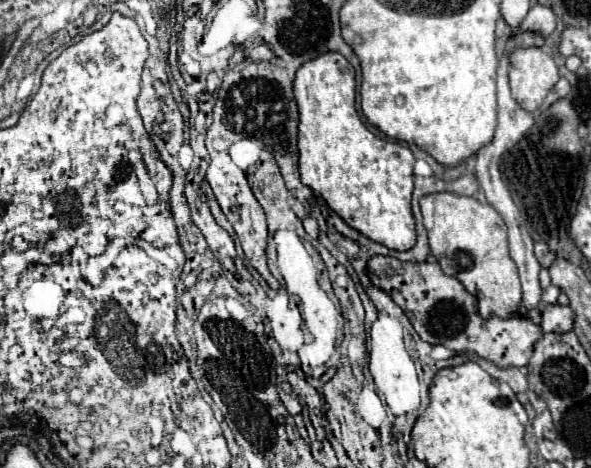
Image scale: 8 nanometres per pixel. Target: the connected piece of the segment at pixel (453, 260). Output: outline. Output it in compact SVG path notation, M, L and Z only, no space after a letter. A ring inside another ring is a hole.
M453 192L423 196L421 212L433 256L447 276L455 276L465 290L477 296L479 314L483 318L489 318L491 314L499 318L513 316L521 302L521 284L517 268L509 256L507 226L499 212L489 204L481 204L473 196L459 196Z

